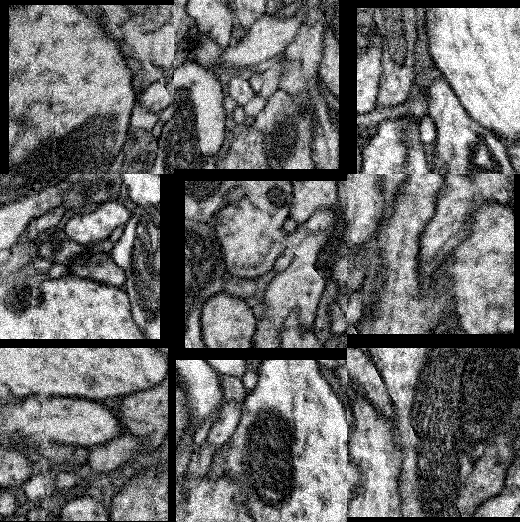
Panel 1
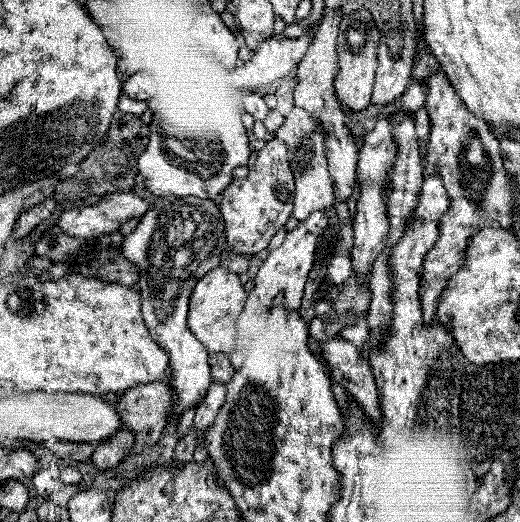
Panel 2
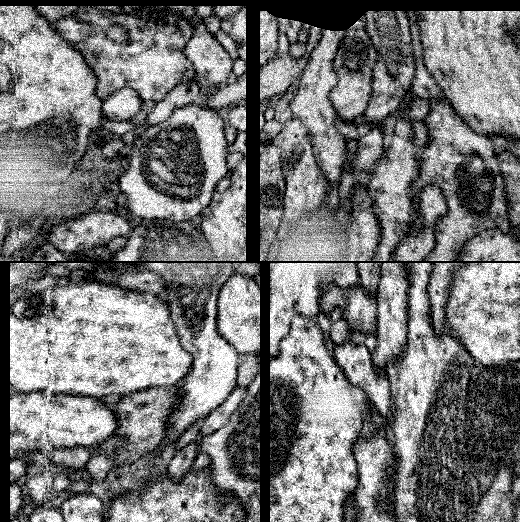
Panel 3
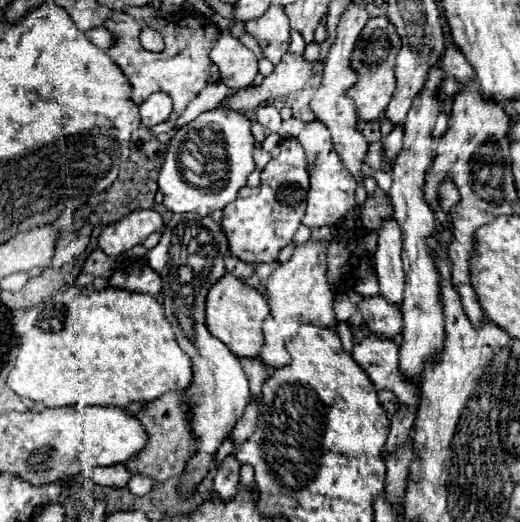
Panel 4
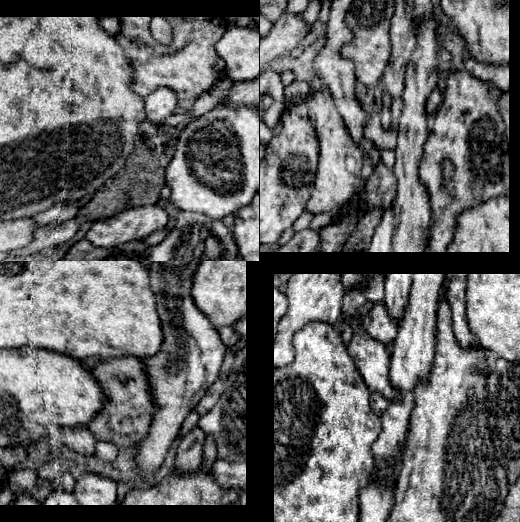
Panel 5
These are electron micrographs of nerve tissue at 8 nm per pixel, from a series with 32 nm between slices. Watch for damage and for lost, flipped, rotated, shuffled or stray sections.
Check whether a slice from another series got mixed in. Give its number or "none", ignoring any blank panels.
none

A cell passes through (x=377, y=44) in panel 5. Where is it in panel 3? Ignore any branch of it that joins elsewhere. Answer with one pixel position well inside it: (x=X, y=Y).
(x=356, y=54)

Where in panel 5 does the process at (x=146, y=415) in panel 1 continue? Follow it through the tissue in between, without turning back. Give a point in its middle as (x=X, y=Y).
(x=130, y=407)

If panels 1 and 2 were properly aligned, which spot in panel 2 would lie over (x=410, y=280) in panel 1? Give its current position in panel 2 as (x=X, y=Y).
(x=415, y=303)

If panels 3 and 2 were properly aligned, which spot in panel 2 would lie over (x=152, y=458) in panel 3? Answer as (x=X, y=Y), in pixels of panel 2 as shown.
(x=155, y=454)

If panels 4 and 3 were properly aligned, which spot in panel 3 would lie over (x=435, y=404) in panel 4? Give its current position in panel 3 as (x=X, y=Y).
(x=403, y=411)

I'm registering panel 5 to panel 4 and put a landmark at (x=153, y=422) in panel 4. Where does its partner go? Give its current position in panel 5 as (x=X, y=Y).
(x=118, y=383)

